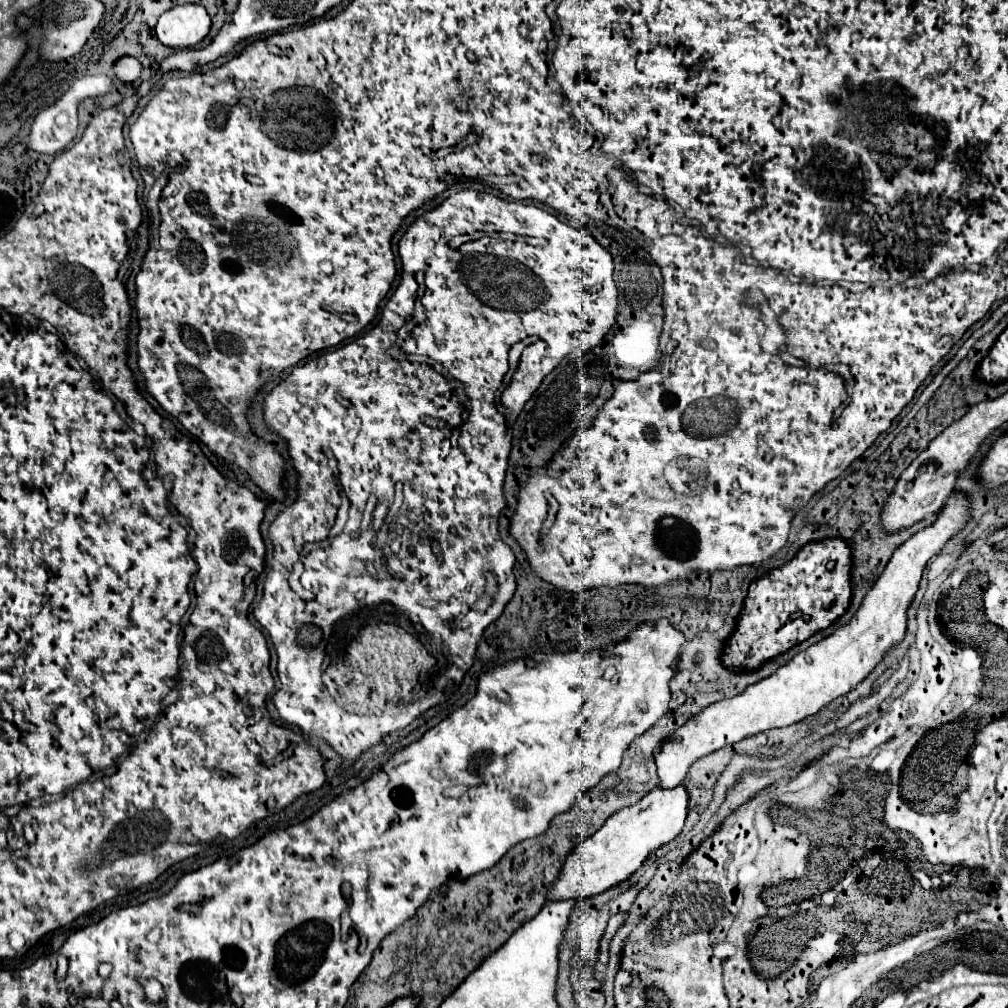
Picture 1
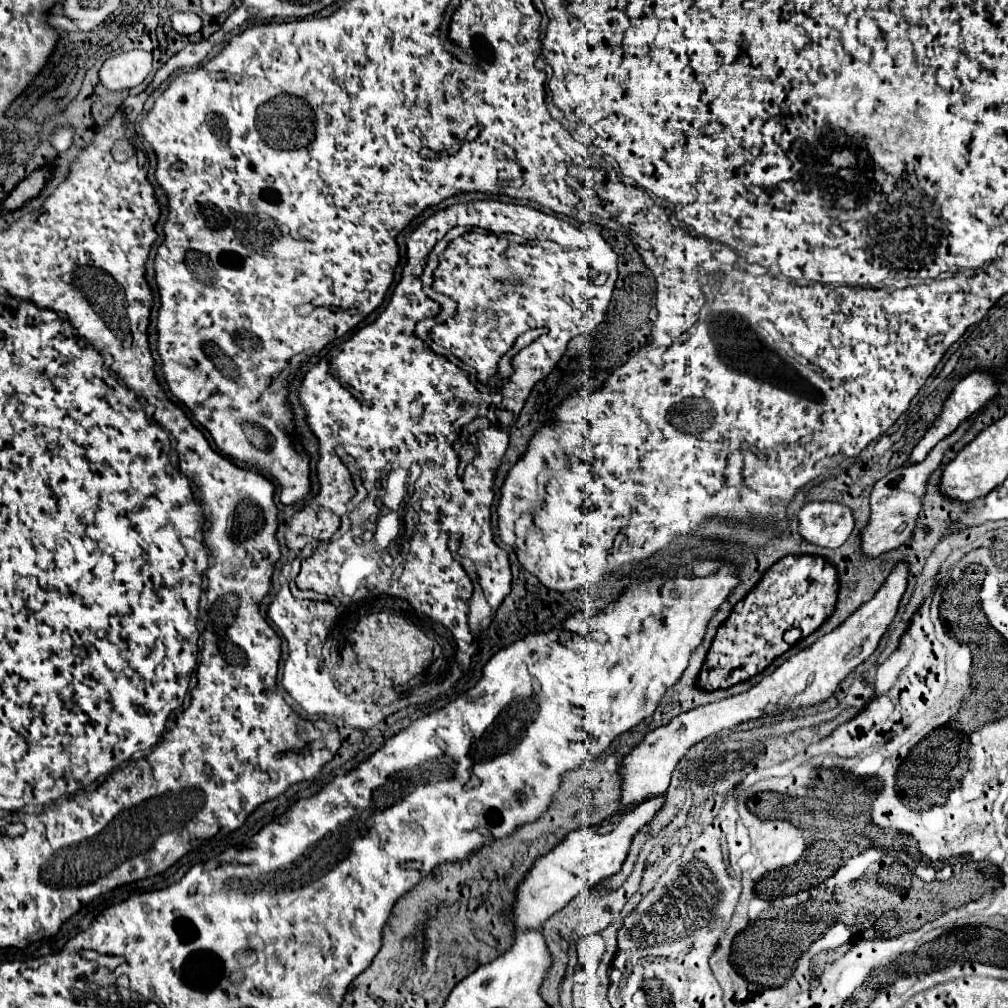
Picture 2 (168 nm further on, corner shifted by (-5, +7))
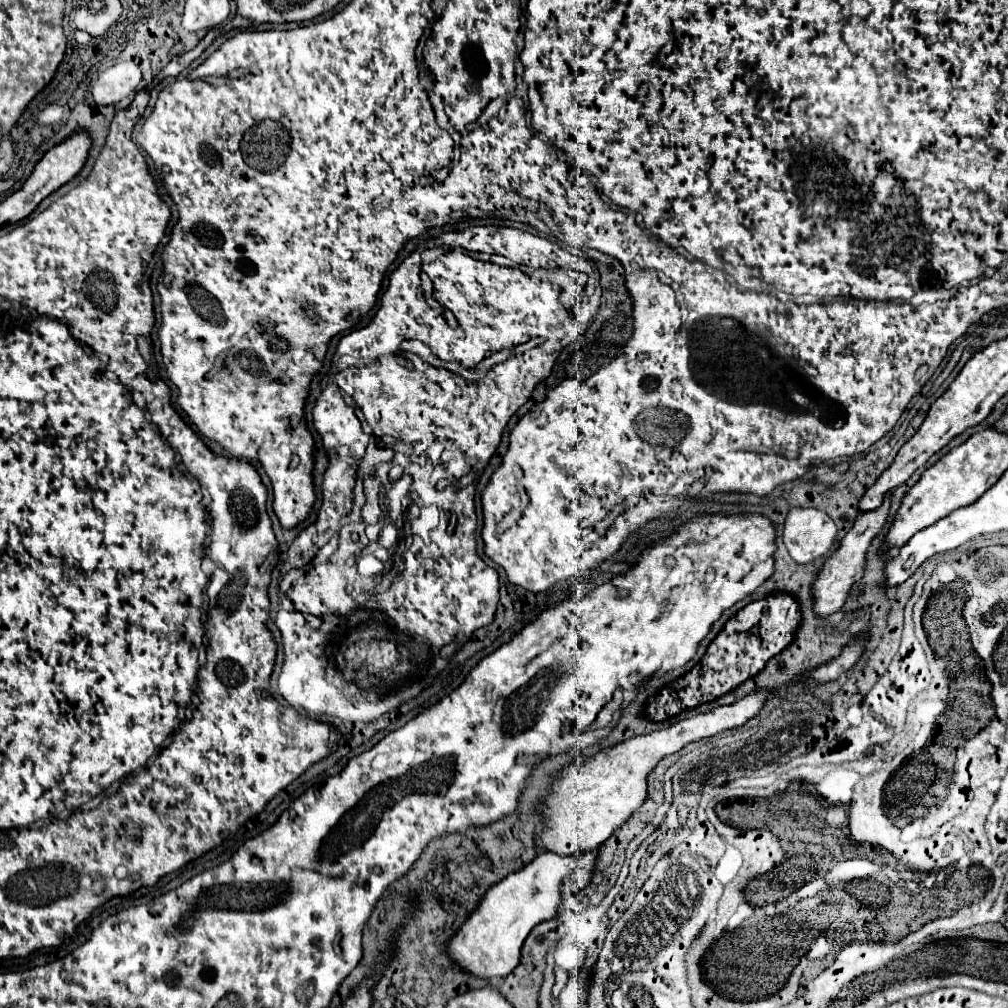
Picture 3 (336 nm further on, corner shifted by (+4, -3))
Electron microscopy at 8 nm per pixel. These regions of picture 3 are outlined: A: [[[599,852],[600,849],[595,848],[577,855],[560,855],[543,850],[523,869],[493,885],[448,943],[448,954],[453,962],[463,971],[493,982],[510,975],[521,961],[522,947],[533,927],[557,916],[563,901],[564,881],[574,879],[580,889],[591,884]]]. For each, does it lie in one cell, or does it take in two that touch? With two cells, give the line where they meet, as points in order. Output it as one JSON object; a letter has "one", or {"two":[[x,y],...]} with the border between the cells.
{"A":"one"}

